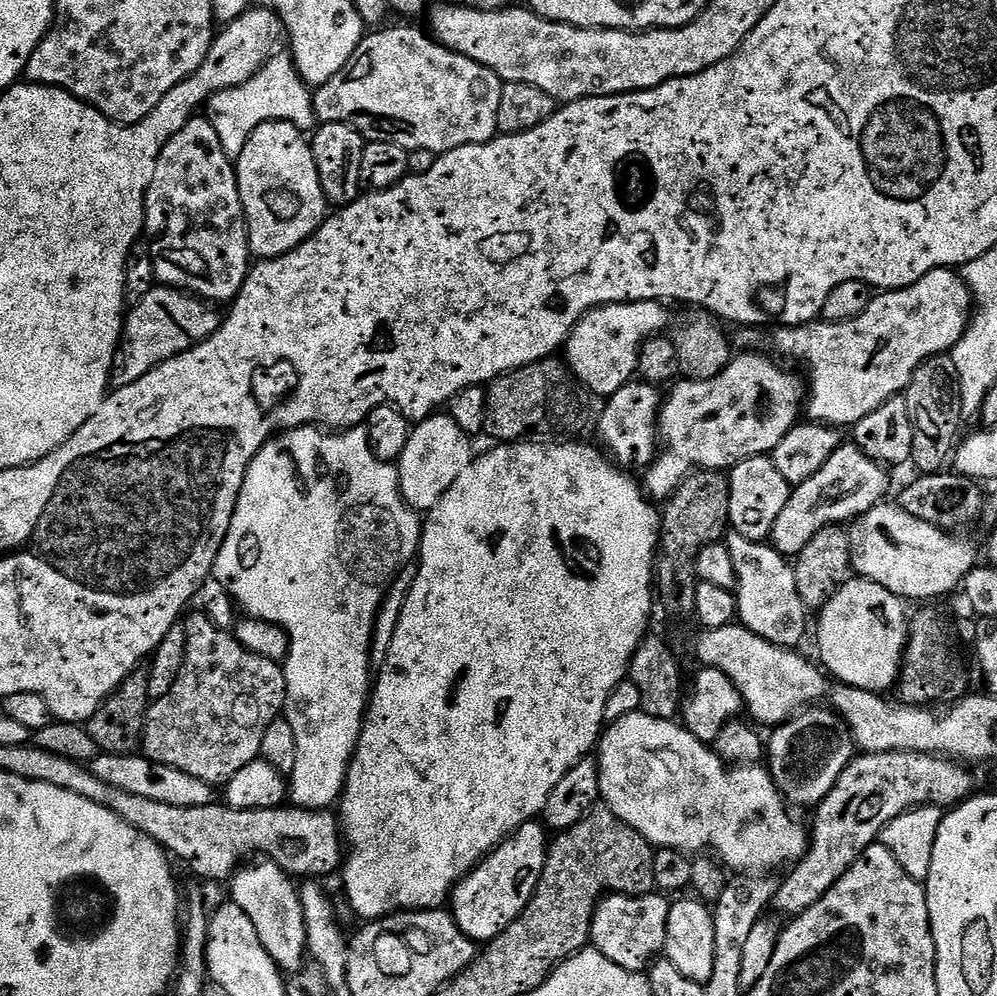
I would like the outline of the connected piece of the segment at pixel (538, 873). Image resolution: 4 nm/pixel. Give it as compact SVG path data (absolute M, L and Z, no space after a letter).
M528 820L459 880L452 890L450 911L456 925L473 942L487 942L501 936L518 919L522 910L526 910L542 878L549 843L550 836L545 825Z

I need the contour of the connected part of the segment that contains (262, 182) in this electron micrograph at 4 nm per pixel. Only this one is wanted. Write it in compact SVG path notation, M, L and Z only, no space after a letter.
M275 120L258 126L250 134L242 154L235 157L234 163L236 185L248 223L248 247L251 248L253 257L272 260L275 256L284 256L309 240L324 223L326 201L309 137L289 120Z

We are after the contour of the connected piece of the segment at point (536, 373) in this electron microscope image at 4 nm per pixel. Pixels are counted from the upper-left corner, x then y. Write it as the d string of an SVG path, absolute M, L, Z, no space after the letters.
M560 358L539 360L507 372L505 376L498 376L487 385L486 391L484 432L492 435L496 442L519 442L529 438L576 438L588 416L589 397L586 389Z

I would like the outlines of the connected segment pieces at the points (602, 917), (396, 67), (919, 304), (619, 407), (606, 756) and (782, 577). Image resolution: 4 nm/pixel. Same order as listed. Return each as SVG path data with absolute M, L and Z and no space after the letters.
M664 894L605 895L596 905L596 913L592 915L591 947L610 958L614 966L622 966L622 970L647 973L657 957L663 953L669 907L669 897Z
M381 27L379 30L372 30L365 35L364 40L354 50L351 62L344 67L330 82L319 85L313 91L312 105L316 111L316 118L320 124L349 124L351 128L357 128L364 135L365 141L371 142L394 142L398 146L408 149L409 152L418 150L430 150L437 154L443 154L471 144L484 144L486 141L493 139L497 135L496 123L498 122L498 101L502 99L502 90L504 84L498 77L490 71L489 68L483 68L478 62L466 58L449 48L443 48L437 44L435 39L427 31L419 32L416 28L388 28Z
M935 268L930 274L918 278L918 282L914 282L909 288L893 288L873 295L870 306L866 306L866 310L862 310L862 314L858 314L858 318L853 320L838 322L837 324L813 322L799 326L777 327L773 331L776 333L772 336L772 344L782 355L789 356L792 360L801 360L808 367L808 376L806 375L808 383L806 388L806 412L807 415L808 412L812 415L809 417L813 421L833 426L845 426L844 424L855 426L862 418L866 418L866 414L878 410L878 406L882 406L882 402L886 402L892 396L901 395L904 389L908 387L908 383L911 382L912 374L918 370L918 366L923 360L928 360L931 356L942 356L951 353L953 346L957 344L962 338L962 334L968 329L968 321L973 311L972 293L968 291L968 287L964 284L964 279L961 278L959 271L950 268Z
M636 378L622 390L603 401L604 409L600 412L600 440L603 451L619 467L625 470L646 470L658 455L658 421L662 403L661 389L654 384L646 384Z
M643 710L632 712L605 727L599 752L603 807L626 822L626 826L638 830L638 834L656 848L676 848L689 854L709 852L718 857L725 869L740 874L768 874L773 871L771 868L780 868L783 864L791 866L808 850L809 829L788 816L789 805L776 788L767 767L754 764L729 767L709 745L694 738L683 723L659 720L647 716Z
M732 530L727 533L726 543L730 550L730 558L734 558L734 574L736 575L736 611L739 623L748 628L754 634L766 638L766 642L774 642L783 648L795 649L796 643L804 636L804 631L809 631L809 609L805 608L802 598L798 594L798 582L796 581L796 569L790 563L789 557L773 548L771 543L751 540L742 534Z

